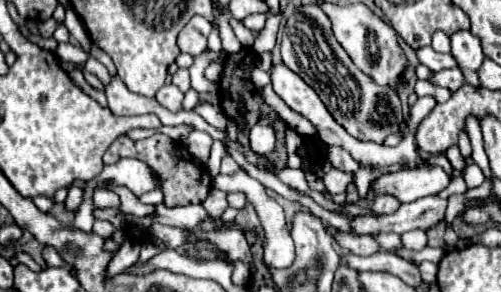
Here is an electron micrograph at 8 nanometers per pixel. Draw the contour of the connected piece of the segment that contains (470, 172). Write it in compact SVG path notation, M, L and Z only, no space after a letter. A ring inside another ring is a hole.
M476 164L468 166L464 171L464 180L468 188L481 185L485 179L482 170Z

